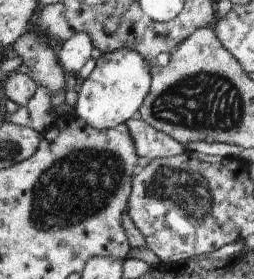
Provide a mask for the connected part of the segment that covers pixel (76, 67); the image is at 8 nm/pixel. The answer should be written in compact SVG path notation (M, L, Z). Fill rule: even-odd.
M87 33L74 34L69 40L58 46L58 57L66 71L78 75L80 70L89 62L95 45L92 36Z

